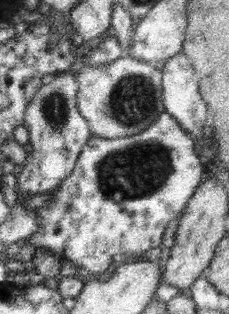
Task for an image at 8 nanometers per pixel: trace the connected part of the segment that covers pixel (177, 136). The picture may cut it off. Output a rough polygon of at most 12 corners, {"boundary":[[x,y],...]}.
{"boundary":[[167,112],[93,136],[26,242],[107,276],[206,177]]}

